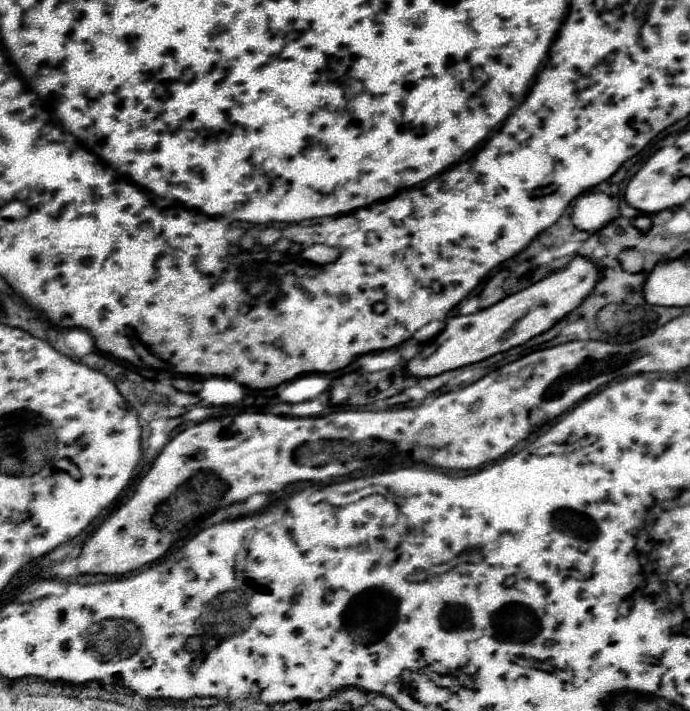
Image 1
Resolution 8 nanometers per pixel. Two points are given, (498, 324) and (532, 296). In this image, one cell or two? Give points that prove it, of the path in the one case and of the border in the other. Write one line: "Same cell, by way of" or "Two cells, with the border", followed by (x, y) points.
Same cell, by way of (516, 311)

